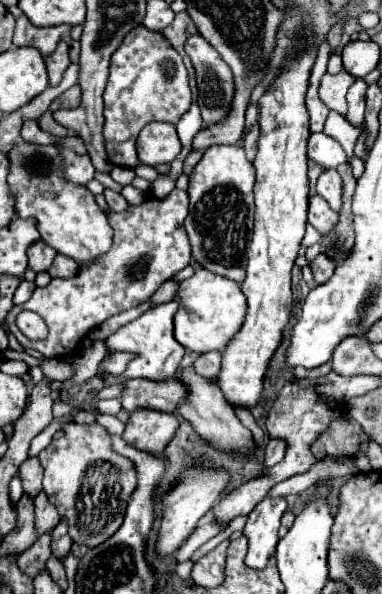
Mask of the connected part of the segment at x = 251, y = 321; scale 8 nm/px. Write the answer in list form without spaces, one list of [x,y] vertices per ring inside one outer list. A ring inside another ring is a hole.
[[[312,50],[302,52],[298,60],[290,60],[288,68],[282,70],[272,88],[260,98],[260,140],[254,160],[254,236],[248,248],[246,280],[242,282],[242,292],[246,296],[248,308],[240,332],[236,332],[236,338],[232,338],[226,346],[222,356],[222,370],[218,374],[218,386],[232,406],[252,408],[258,404],[264,372],[282,340],[282,330],[290,320],[290,272],[304,238],[308,210],[306,142],[310,136],[310,120],[304,96],[308,90],[308,78],[314,60],[316,56],[312,56]]]

